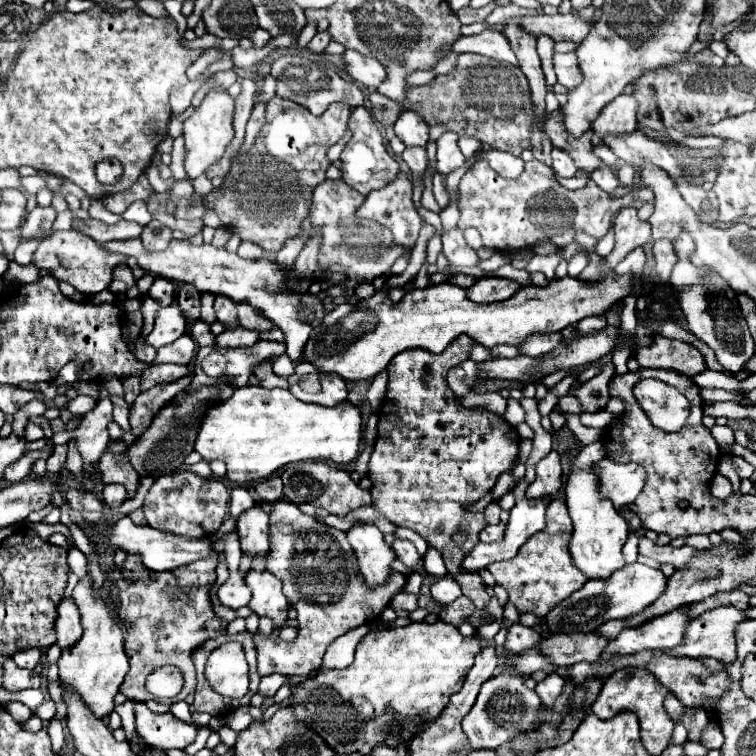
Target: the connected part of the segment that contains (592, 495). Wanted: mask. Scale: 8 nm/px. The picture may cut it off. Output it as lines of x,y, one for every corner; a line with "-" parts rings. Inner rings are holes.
571,462
571,474
565,483
565,498
568,514
573,520
573,536
571,536
571,556
573,564
583,570
583,574
593,578
607,578
611,572
625,566
621,548
629,538
629,524
619,516
619,512
613,508
611,500
603,500
599,496
599,482
591,468
579,470
-
599,546
599,548
593,548

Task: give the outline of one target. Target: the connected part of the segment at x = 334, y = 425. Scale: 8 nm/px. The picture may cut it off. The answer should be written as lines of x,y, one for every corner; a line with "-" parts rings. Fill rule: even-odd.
245,386
245,388
237,388
231,400
209,408
199,428
195,450
207,462
223,460
227,464
227,478
231,482
253,484
265,480
267,476
271,476
273,472
277,472
281,466
289,462
331,460
335,464
347,466
357,458
359,442
361,442
361,410
347,400
327,408
311,402
301,402
289,390
281,390
281,388
267,390
263,386

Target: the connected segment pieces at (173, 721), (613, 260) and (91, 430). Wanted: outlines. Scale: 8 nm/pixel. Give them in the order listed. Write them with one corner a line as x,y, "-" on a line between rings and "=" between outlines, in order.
135,702
135,716
137,734
155,750
187,748
197,736
197,728
193,724
175,718
171,712
155,714
143,702
=
621,208
621,212
615,216
615,246
611,254
603,260
603,264
613,270
633,248
643,246
651,238
651,226
649,222
641,222
637,218
635,208
=
101,398
97,402
97,406
83,416
81,424
75,430
58,432
51,438
54,445
63,445
73,439
83,458
83,466
91,476
95,476
95,472
97,472
95,466
99,464
99,458
109,444
107,424
113,420
111,412
113,412
111,400

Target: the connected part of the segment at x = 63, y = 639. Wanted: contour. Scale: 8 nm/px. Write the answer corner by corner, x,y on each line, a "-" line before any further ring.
67,598
59,604
57,610
59,610
59,616
57,616
57,622
55,622
55,628
57,628
57,646
61,650
67,650
81,636
79,610
77,610
75,602
67,600

